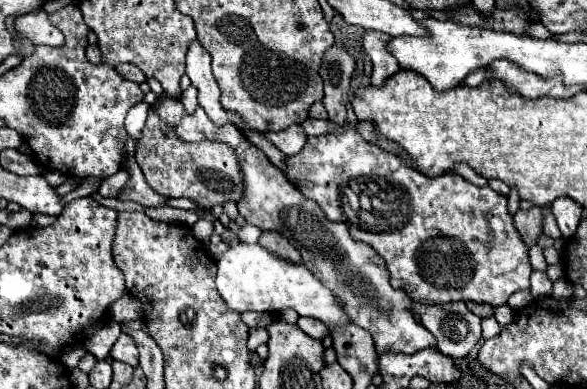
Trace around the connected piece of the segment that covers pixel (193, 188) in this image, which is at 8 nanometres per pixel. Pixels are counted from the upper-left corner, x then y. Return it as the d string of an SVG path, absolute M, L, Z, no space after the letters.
M149 111L147 123L137 143L137 163L147 183L165 197L187 197L199 203L203 209L211 209L217 203L239 201L243 195L243 177L237 167L235 151L229 145L217 141L185 143L175 137L171 125L161 121Z

